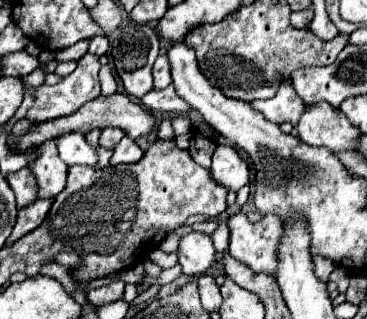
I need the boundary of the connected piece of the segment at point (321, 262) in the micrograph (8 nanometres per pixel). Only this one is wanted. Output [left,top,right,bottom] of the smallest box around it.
[313,256,335,282]

